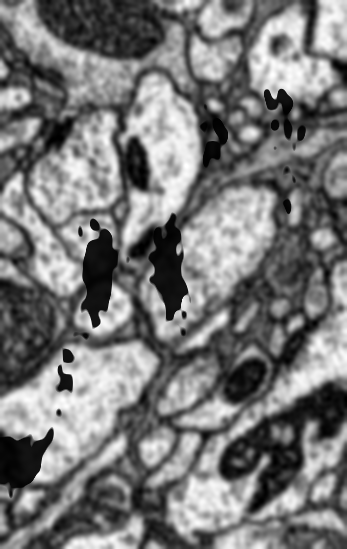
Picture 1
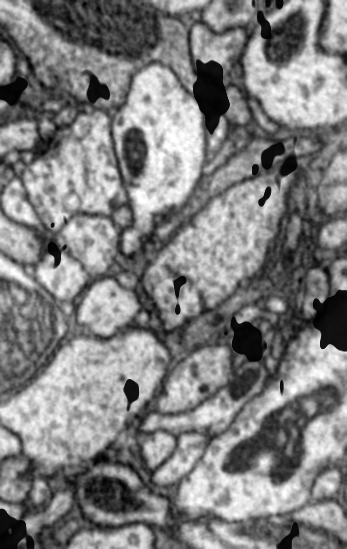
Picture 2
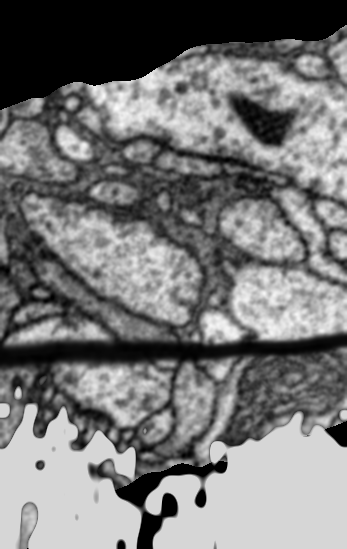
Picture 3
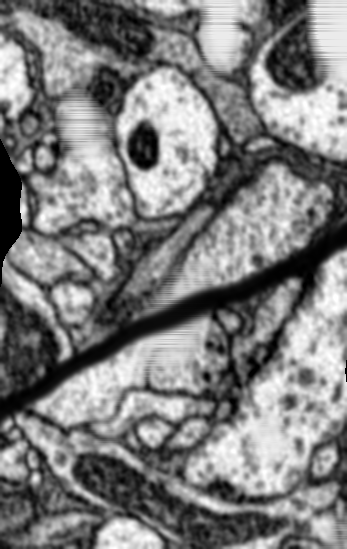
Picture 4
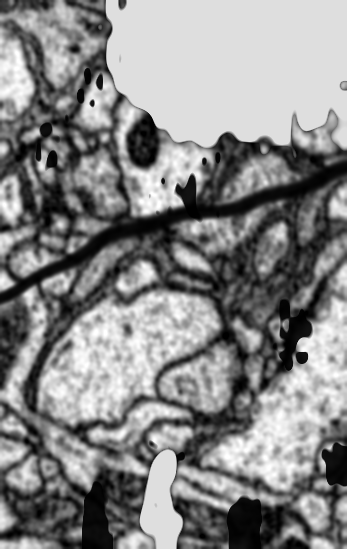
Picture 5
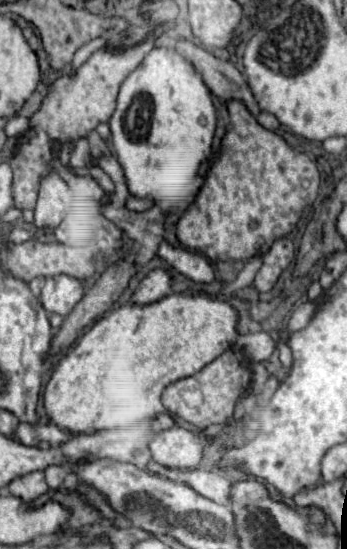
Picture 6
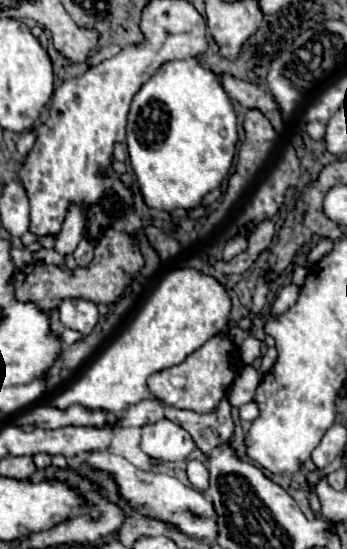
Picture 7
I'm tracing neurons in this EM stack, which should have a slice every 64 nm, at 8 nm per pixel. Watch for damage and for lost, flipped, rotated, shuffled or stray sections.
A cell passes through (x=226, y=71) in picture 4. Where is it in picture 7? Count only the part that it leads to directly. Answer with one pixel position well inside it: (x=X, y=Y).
(x=229, y=24)

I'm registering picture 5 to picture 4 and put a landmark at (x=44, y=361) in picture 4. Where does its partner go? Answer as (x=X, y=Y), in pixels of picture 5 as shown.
(x=26, y=328)

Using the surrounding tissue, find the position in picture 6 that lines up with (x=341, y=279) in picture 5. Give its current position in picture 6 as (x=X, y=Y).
(x=344, y=288)

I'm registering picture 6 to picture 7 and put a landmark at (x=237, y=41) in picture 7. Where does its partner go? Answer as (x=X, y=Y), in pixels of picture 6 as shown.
(x=217, y=23)

